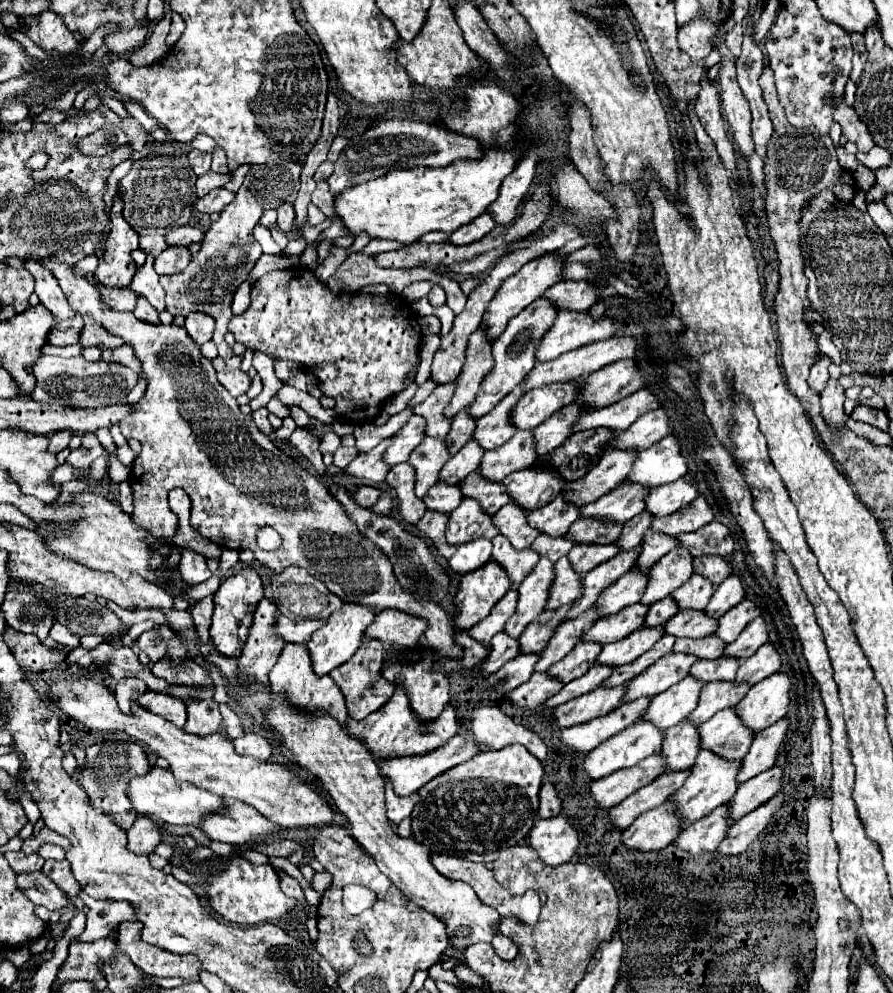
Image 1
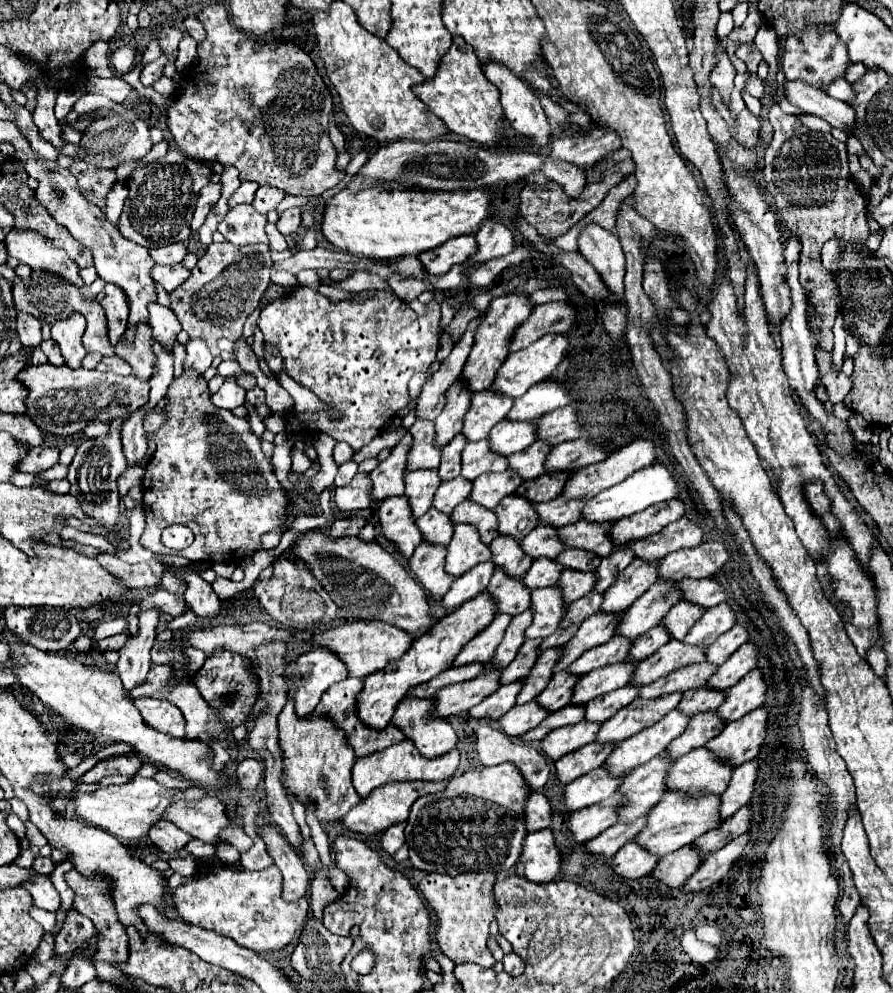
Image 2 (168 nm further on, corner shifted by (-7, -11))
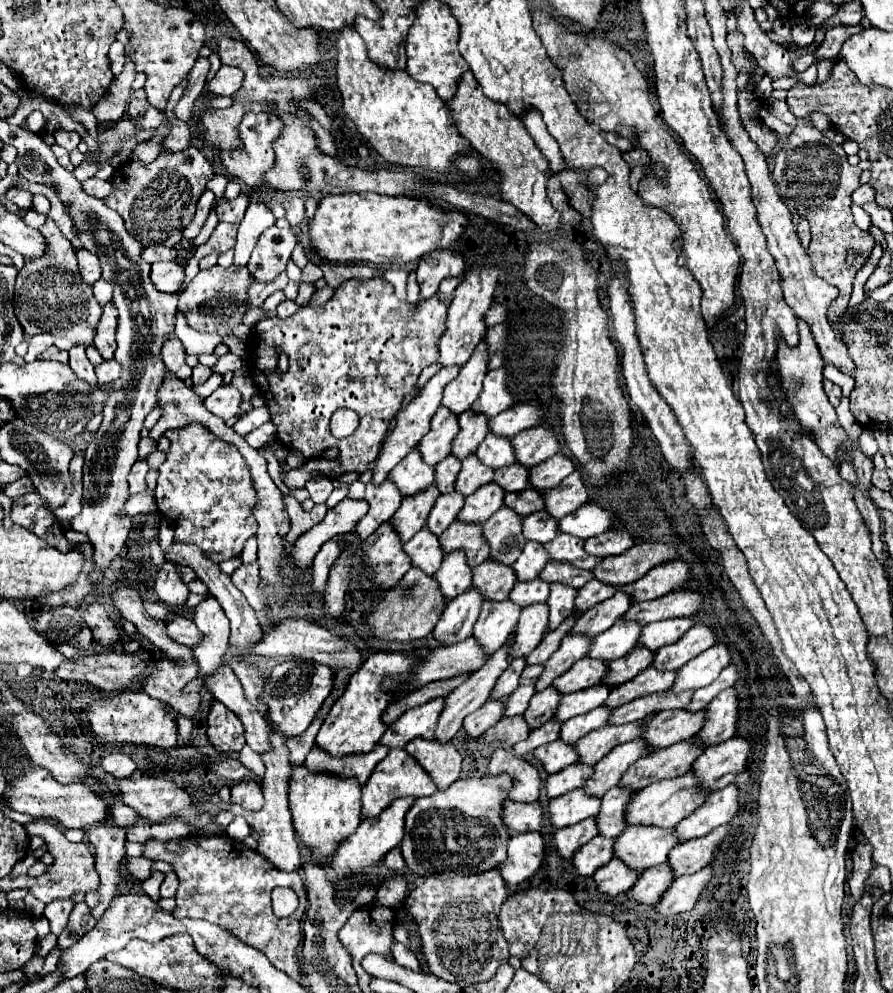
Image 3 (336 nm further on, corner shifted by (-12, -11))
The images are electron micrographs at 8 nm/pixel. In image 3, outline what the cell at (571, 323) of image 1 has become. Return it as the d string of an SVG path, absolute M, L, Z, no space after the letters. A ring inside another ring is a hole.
M494 369L486 373L484 379L484 389L480 393L480 397L476 399L476 403L472 405L472 411L482 413L486 417L494 417L502 411L506 411L508 407L512 407L514 399L506 389L506 369Z

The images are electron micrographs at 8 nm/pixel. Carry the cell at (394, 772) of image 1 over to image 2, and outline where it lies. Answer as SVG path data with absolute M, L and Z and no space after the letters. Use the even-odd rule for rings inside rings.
M445 779L443 783L419 783L419 781L415 781L415 783L389 783L387 787L377 787L375 791L371 791L371 795L367 795L367 799L361 799L361 803L355 805L341 821L349 831L357 831L357 833L363 833L363 835L383 833L389 825L405 821L407 815L409 815L411 805L419 797L423 797L427 793L443 791L449 781L451 779Z

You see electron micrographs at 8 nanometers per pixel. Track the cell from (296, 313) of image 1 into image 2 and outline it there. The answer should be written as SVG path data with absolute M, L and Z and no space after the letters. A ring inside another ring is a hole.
M299 287L285 299L271 301L259 315L257 327L261 329L265 343L279 349L283 357L283 371L303 387L309 387L329 409L339 411L339 419L333 419L329 411L315 415L297 415L301 425L309 431L323 431L337 441L347 441L355 451L367 445L381 429L405 407L409 407L409 379L415 373L423 373L435 361L439 349L439 305L429 303L429 313L419 317L405 301L397 299L391 291L377 291L377 295L365 303L337 301L333 303L315 289Z

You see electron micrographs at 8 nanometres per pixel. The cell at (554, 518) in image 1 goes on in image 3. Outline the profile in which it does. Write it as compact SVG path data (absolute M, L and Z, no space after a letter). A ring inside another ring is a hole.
M528 541L522 555L512 565L512 569L516 571L518 581L530 581L540 575L540 571L544 569L546 563L548 563L548 553L544 551L544 547L540 543Z

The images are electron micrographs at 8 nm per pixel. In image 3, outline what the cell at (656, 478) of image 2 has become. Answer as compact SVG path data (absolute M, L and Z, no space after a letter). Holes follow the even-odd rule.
M584 505L558 521L558 529L562 533L574 535L582 541L586 541L594 535L600 535L600 533L608 531L610 527L612 527L612 515L610 515L610 511L602 509L600 505Z

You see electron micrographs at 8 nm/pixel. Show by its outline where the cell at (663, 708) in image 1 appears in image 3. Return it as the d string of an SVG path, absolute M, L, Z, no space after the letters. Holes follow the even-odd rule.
M630 741L614 747L608 755L604 755L604 759L594 765L594 775L588 779L588 783L584 783L586 795L602 797L618 783L628 765L644 755L648 755L648 747L644 747L644 741Z

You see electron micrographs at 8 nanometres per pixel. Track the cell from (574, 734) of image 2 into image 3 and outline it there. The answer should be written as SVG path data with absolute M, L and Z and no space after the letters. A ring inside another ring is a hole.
M560 739L534 749L534 757L544 765L544 771L548 775L558 773L560 769L576 763L576 751L574 751L574 747L566 745Z

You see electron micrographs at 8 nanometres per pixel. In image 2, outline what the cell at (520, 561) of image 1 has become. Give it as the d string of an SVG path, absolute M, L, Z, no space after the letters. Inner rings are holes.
M503 571L493 573L487 591L497 601L499 613L519 615L527 607L531 607L531 591L527 591L527 587L523 587L521 579L507 579L507 575L503 575Z

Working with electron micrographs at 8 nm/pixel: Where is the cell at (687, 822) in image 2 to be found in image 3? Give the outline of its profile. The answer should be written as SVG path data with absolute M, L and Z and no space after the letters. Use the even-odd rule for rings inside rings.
M626 827L614 841L614 857L632 871L666 863L668 851L678 843L674 829Z

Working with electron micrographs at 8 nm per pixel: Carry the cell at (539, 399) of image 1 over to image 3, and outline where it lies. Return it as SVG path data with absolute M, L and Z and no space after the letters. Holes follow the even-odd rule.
M488 433L486 439L480 443L480 447L476 449L476 457L480 459L480 463L484 463L490 469L506 467L506 465L512 465L516 461L510 439L498 437L492 433Z

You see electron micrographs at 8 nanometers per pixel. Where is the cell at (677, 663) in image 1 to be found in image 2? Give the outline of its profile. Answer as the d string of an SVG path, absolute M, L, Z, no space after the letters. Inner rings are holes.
M683 693L663 695L663 699L651 699L651 701L635 699L633 703L623 707L623 711L617 711L611 719L607 719L607 723L601 725L597 741L599 743L623 741L623 739L631 737L635 731L651 727L663 715L667 715L671 709L675 709L679 705L681 697L683 697Z

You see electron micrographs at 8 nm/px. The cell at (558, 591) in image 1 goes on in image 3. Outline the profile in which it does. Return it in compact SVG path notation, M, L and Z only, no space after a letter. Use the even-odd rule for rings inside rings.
M536 603L522 609L516 631L514 643L510 647L510 657L526 657L544 637L548 625L548 605Z

